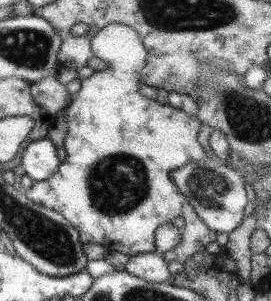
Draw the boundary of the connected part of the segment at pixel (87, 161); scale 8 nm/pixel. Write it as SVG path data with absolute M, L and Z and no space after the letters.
M109 23L105 27L102 27L89 41L89 48L94 57L97 57L100 61L105 63L106 68L103 71L93 72L90 77L79 79L79 90L71 95L69 105L64 109L63 115L67 122L67 131L64 137L64 150L66 156L63 162L57 166L57 171L53 172L47 179L43 181L33 182L33 185L27 191L23 191L24 196L29 201L41 205L47 209L51 209L63 216L78 233L78 238L81 244L85 243L97 243L101 245L107 252L119 251L127 256L133 254L144 254L154 251L154 231L164 223L177 222L177 218L187 219L187 225L191 225L191 233L187 233L187 237L191 235L191 243L187 243L187 251L185 255L175 255L173 259L179 259L179 263L182 263L185 259L189 259L192 255L195 255L198 251L203 251L205 245L216 241L217 233L211 231L193 212L193 209L189 206L185 196L179 193L177 186L171 179L170 173L173 170L179 169L189 162L206 160L206 153L201 148L199 142L197 142L197 131L202 123L196 118L195 115L187 115L184 111L171 107L167 103L163 103L161 100L152 100L139 94L140 77L139 72L145 65L145 57L147 56L146 49L141 43L140 37L136 31L129 26L121 23Z

